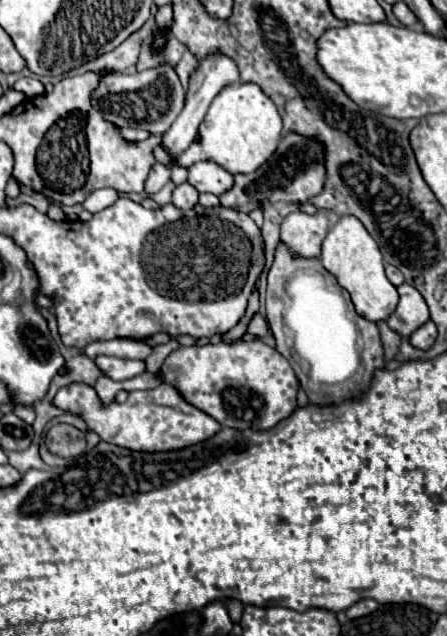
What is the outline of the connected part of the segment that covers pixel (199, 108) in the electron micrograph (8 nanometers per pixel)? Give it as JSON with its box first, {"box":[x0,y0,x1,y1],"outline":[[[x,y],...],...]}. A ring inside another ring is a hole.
{"box":[163,56,239,162],"outline":[[[209,56],[205,58],[203,62],[199,62],[199,68],[197,72],[191,76],[191,82],[189,82],[189,90],[187,90],[187,98],[185,98],[185,108],[183,112],[177,116],[177,120],[173,122],[173,126],[169,128],[169,132],[163,134],[163,148],[167,148],[167,154],[171,156],[171,160],[175,162],[177,156],[181,152],[185,152],[189,148],[189,144],[195,140],[197,136],[197,126],[201,124],[209,104],[213,102],[213,98],[227,86],[231,84],[237,84],[239,82],[239,72],[237,72],[237,66],[233,64],[233,60],[229,60],[227,56]]]}

